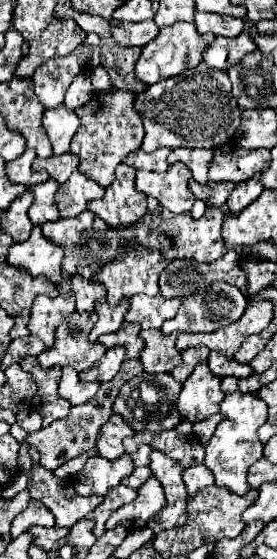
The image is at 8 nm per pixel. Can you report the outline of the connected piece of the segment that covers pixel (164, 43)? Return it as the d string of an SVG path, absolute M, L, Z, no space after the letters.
M177 21L169 27L161 27L159 35L141 49L141 57L137 59L135 65L135 75L139 81L143 81L145 85L153 85L161 79L169 79L175 75L181 75L183 71L195 67L201 63L201 53L203 49L215 39L213 33L205 33L201 35L195 29L195 23L185 23L185 21Z

